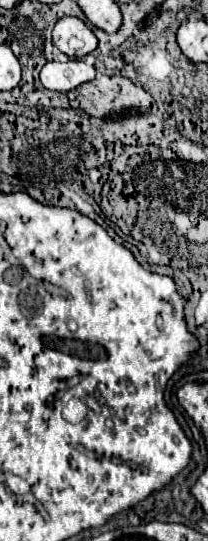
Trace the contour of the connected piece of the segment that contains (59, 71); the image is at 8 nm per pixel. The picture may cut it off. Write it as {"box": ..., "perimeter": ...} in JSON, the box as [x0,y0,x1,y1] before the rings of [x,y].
{"box":[40,60,96,92],"perimeter":[[[68,60],[68,62],[46,62],[40,70],[40,82],[48,90],[68,92],[76,86],[94,80],[96,70],[94,66],[86,64],[84,60]]]}

